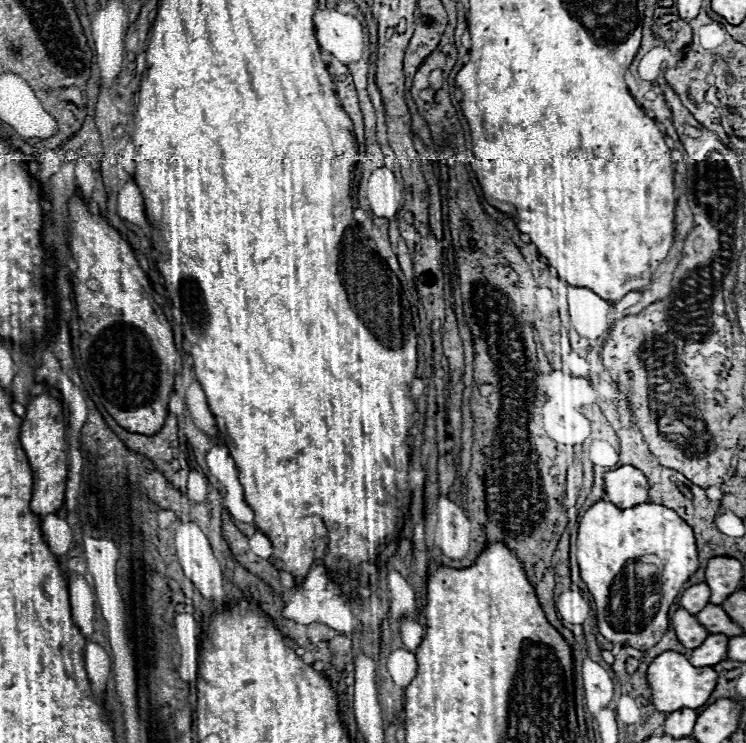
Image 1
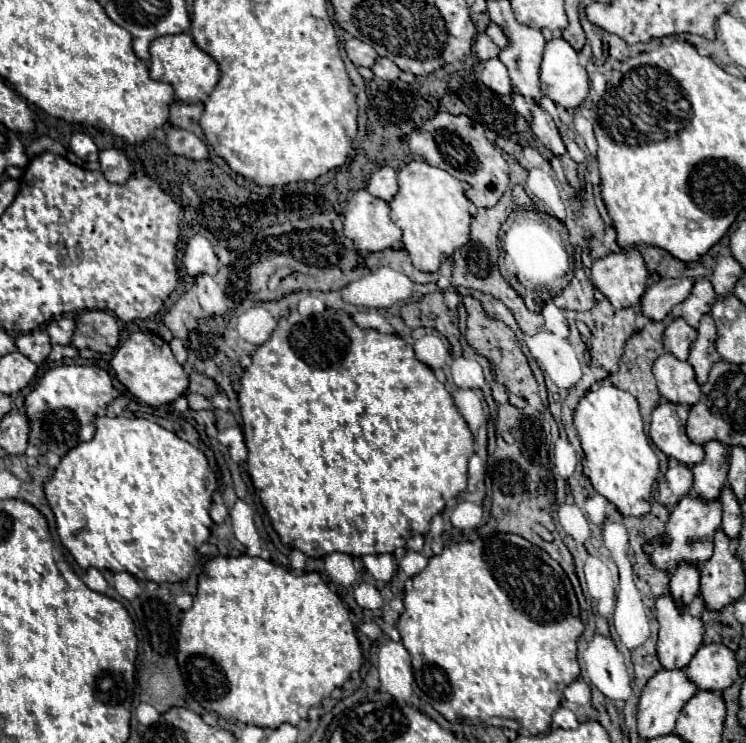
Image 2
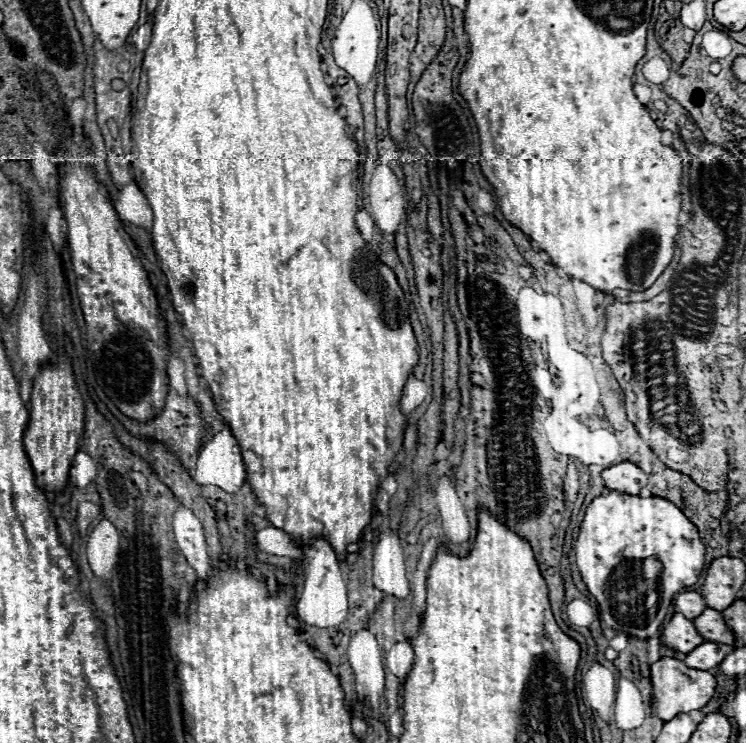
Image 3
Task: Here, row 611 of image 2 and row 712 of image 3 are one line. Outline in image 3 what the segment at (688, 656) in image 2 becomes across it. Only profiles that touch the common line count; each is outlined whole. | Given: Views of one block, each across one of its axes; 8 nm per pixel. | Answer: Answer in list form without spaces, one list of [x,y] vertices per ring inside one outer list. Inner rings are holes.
[[[664,656],[650,666],[650,680],[652,680],[652,696],[656,704],[656,714],[664,722],[672,720],[676,714],[686,714],[690,710],[698,710],[706,706],[716,688],[716,678],[710,672],[688,668],[682,660],[670,658],[670,656]]]

